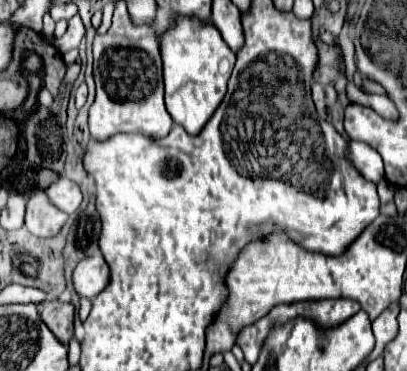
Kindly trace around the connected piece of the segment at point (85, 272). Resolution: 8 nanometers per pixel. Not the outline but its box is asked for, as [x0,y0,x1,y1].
[74,256,108,298]

